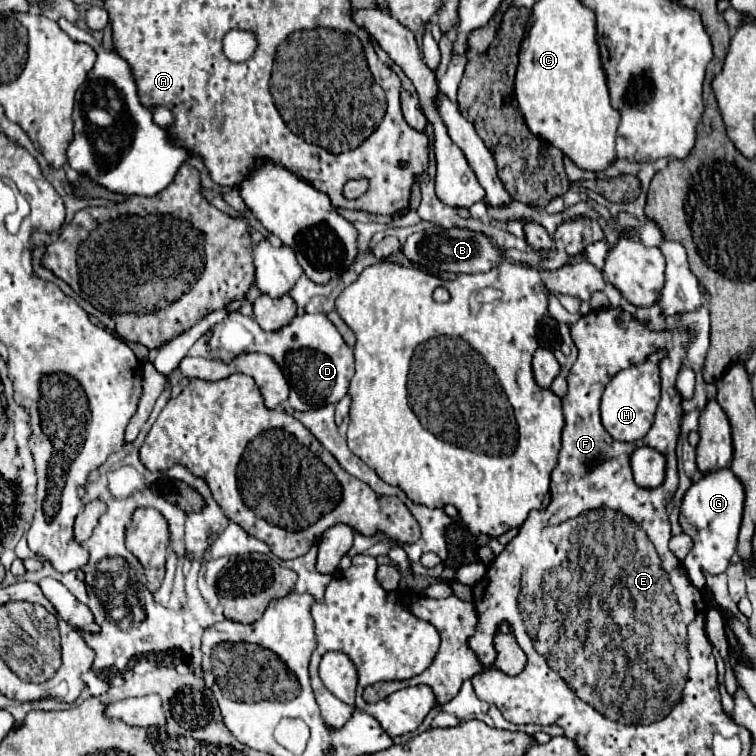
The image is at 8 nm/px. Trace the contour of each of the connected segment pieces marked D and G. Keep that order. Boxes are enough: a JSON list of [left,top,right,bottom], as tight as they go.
[[210,312,354,412],[680,468,744,574]]

